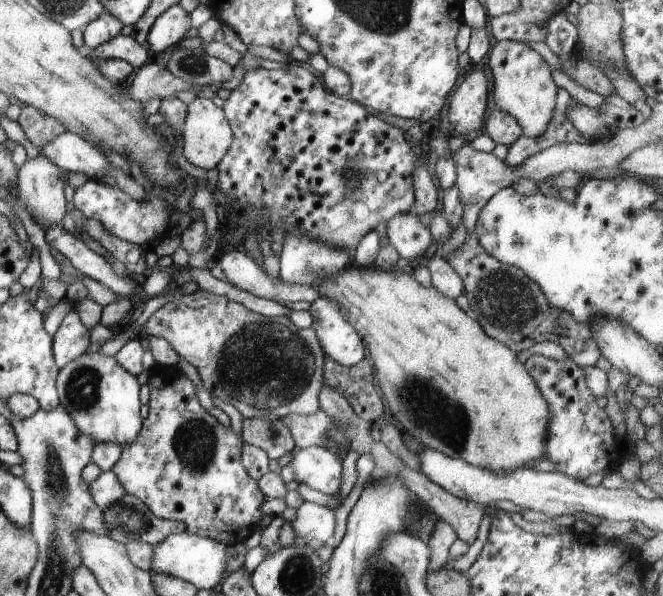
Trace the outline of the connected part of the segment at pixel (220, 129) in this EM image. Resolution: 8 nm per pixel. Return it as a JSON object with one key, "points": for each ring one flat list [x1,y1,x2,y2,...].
{"points":[[196,97,187,104,187,115,181,138,182,154,189,160,190,164,212,172,228,152,233,132,223,108,218,107,212,99]]}

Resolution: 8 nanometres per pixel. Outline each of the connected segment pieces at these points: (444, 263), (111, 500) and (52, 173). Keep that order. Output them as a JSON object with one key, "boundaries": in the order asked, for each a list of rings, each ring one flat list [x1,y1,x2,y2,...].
{"boundaries":[[[430,253,423,262,430,270,432,286,436,287,436,290,439,290,445,297,455,300,464,292,463,280,444,257]],[[102,471,100,476,89,484,94,502,103,510,120,507,127,492,113,471]],[[41,152,34,159,26,159,26,162,17,168,18,198,25,202,26,210,36,217,38,224,42,226,61,223,67,211,66,204,69,202,64,197,64,186,68,185,68,182,62,177,62,173,63,170]]]}

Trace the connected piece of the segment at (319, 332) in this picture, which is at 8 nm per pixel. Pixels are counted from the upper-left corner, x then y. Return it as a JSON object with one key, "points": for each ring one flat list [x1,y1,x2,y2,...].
{"points":[[318,297,308,310,313,318,311,327,327,358,351,367,367,357,363,340,333,299]]}

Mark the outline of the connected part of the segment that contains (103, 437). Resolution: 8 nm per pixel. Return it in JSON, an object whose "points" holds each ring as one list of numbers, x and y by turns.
{"points":[[98,351,73,358,59,370,56,386,60,405,71,414,77,430,92,437,97,445,118,443,122,446,139,436,143,425,140,416,141,386,137,377,119,365,114,355,108,356]]}

